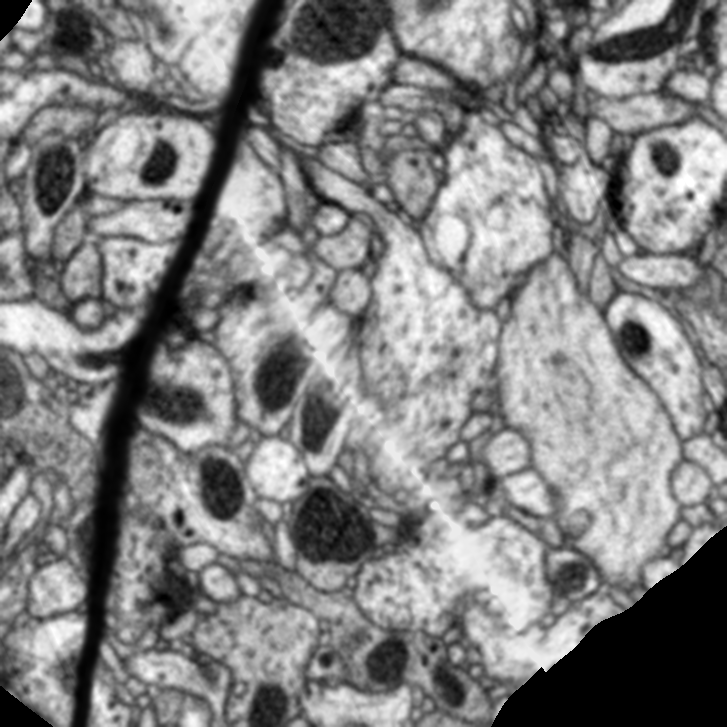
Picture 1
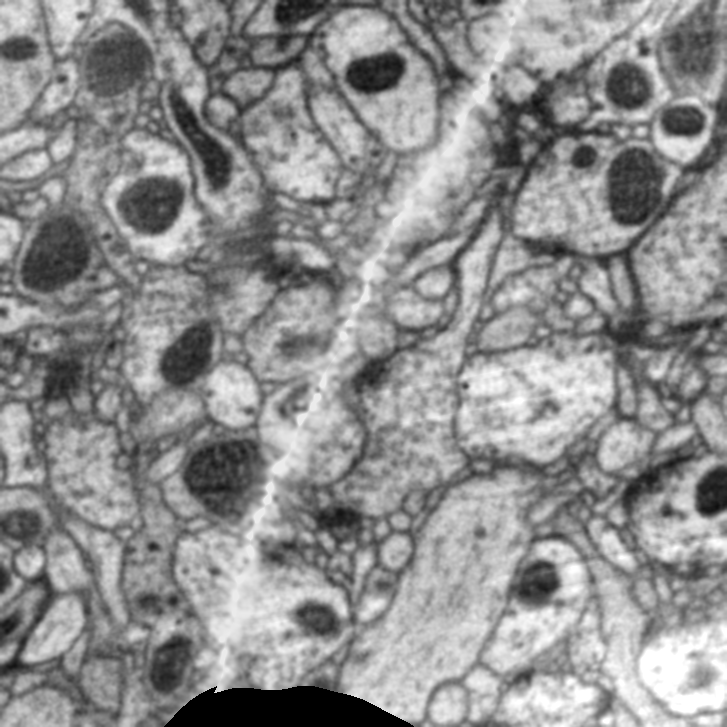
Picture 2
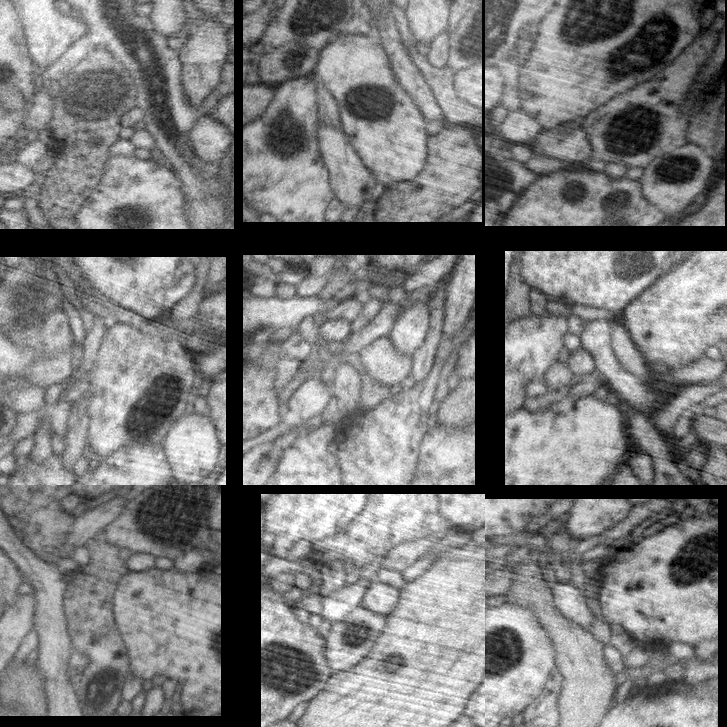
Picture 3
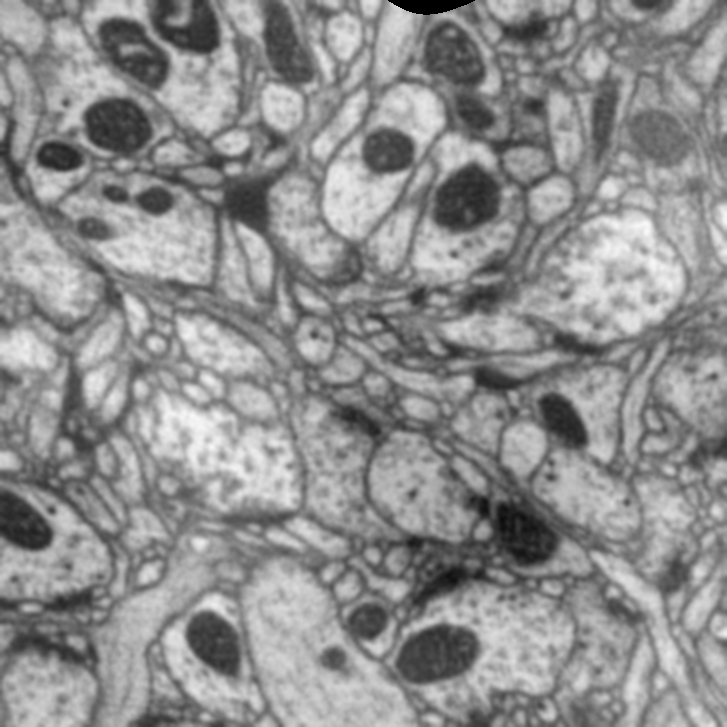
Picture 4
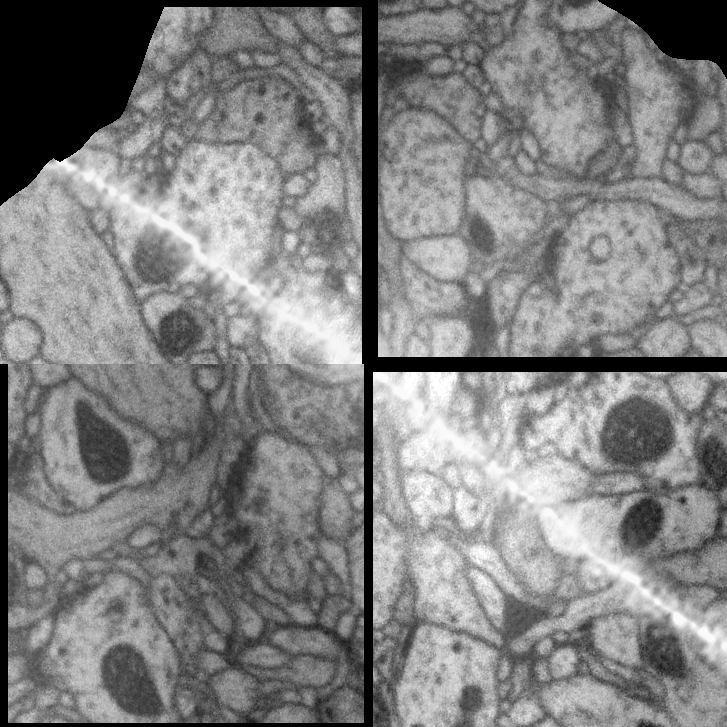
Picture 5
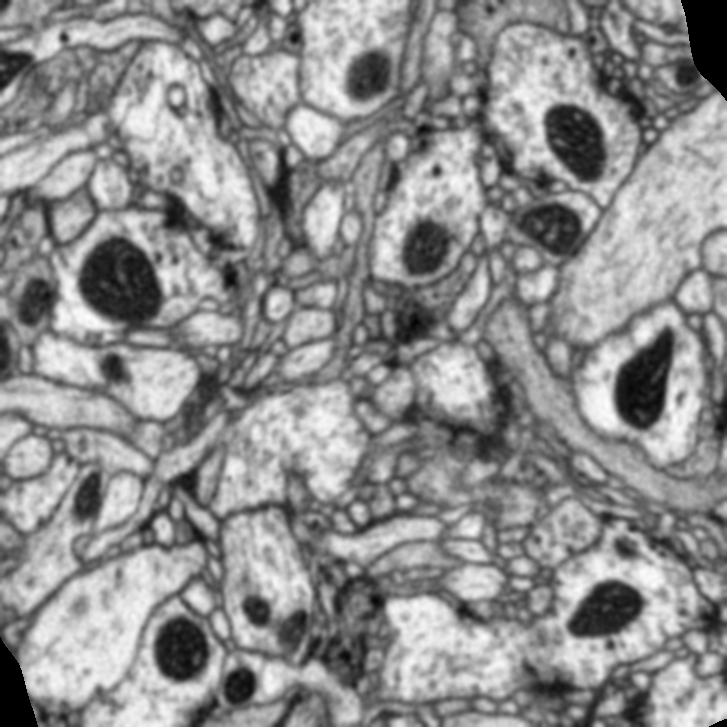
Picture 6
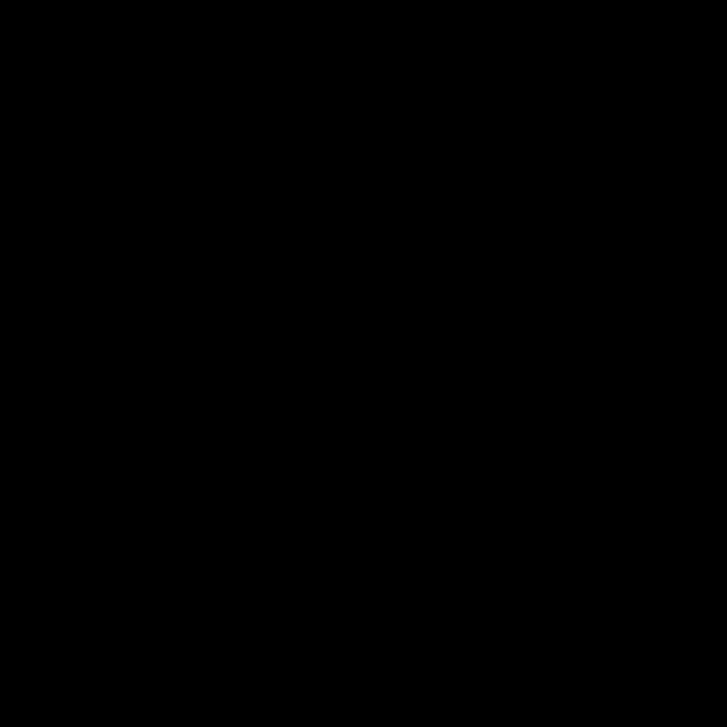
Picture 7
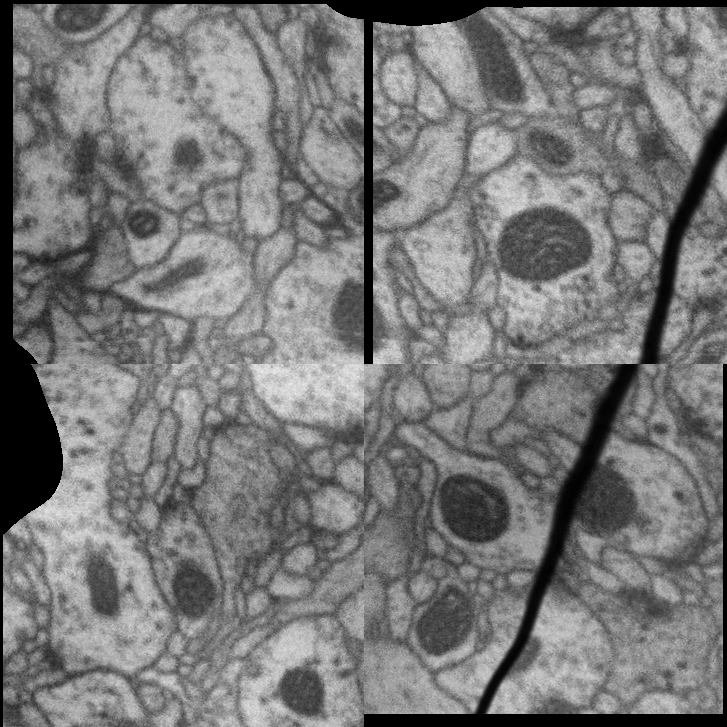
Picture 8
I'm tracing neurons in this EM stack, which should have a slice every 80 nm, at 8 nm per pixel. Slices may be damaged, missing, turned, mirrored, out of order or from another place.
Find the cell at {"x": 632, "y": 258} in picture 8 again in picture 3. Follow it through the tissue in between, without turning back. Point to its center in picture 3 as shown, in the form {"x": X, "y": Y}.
{"x": 210, "y": 140}

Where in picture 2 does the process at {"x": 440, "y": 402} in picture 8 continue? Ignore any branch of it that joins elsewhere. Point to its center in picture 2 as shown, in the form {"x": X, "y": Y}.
{"x": 406, "y": 308}

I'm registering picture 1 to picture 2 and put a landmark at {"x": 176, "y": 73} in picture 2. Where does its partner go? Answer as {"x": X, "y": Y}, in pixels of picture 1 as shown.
{"x": 30, "y": 334}

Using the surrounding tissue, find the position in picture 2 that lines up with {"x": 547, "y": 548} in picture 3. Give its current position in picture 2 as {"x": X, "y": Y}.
{"x": 577, "y": 477}

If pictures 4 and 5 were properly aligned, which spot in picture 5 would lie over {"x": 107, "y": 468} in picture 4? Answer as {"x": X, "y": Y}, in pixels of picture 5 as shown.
{"x": 219, "y": 618}

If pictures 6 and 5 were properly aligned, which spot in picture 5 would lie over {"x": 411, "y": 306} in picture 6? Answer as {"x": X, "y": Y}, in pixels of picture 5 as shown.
{"x": 328, "y": 409}

